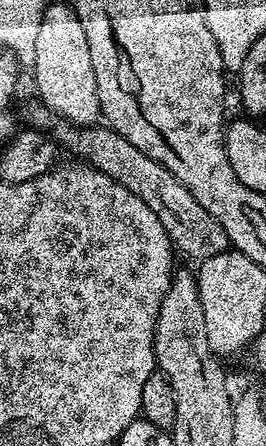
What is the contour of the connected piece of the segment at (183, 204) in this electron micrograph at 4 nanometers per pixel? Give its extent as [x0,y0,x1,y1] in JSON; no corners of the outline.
[26,103,229,263]

